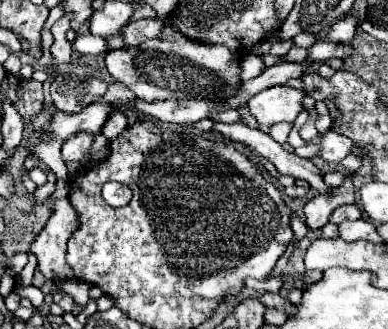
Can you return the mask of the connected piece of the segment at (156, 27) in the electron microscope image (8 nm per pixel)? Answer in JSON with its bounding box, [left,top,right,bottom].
[123,17,163,48]

